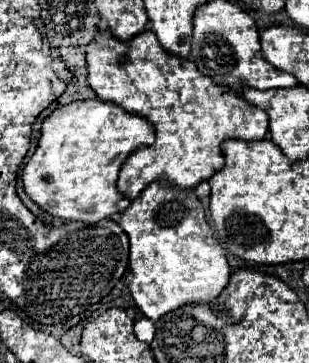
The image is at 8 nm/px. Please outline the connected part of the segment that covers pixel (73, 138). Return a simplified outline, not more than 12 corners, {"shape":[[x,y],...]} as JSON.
{"shape":[[94,98],[58,106],[24,166],[52,216],[118,212],[120,166],[154,126]]}

